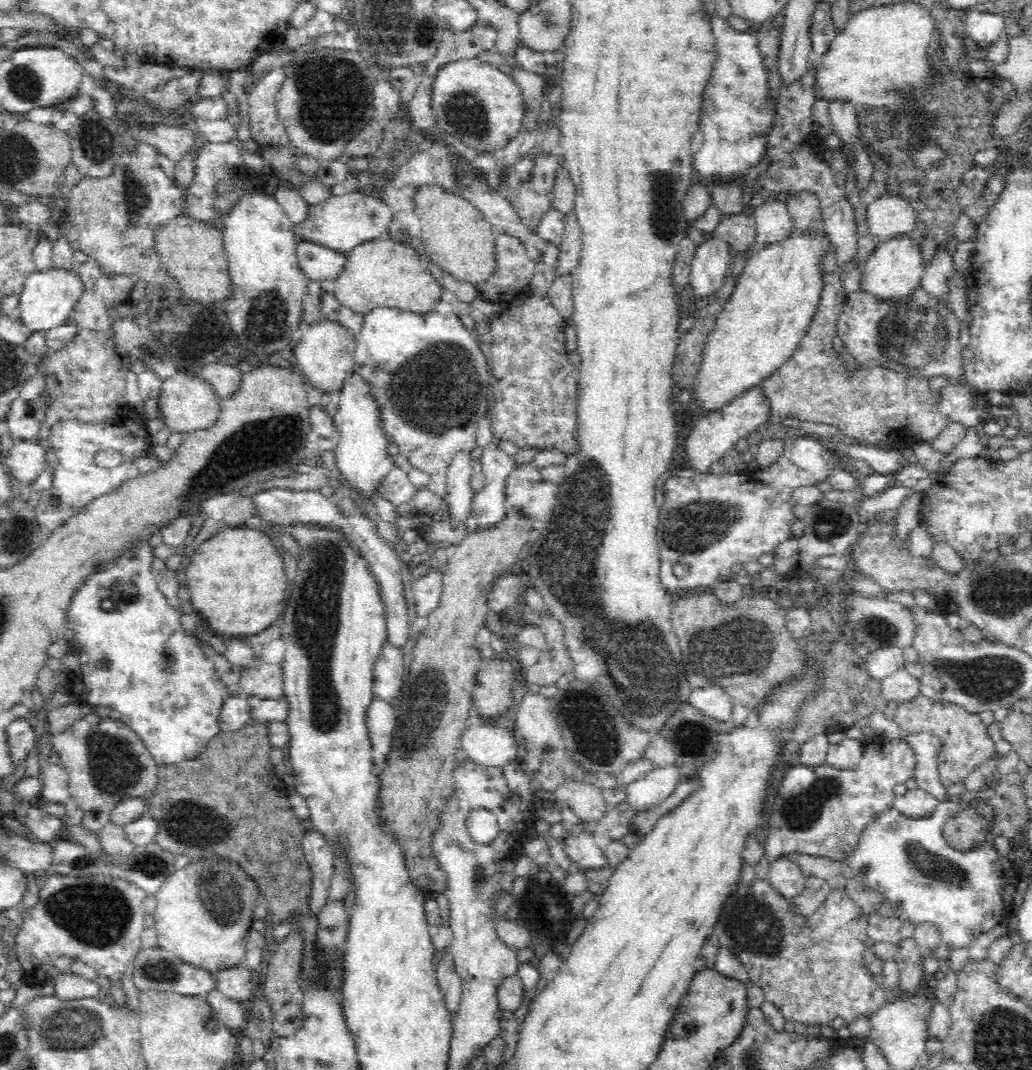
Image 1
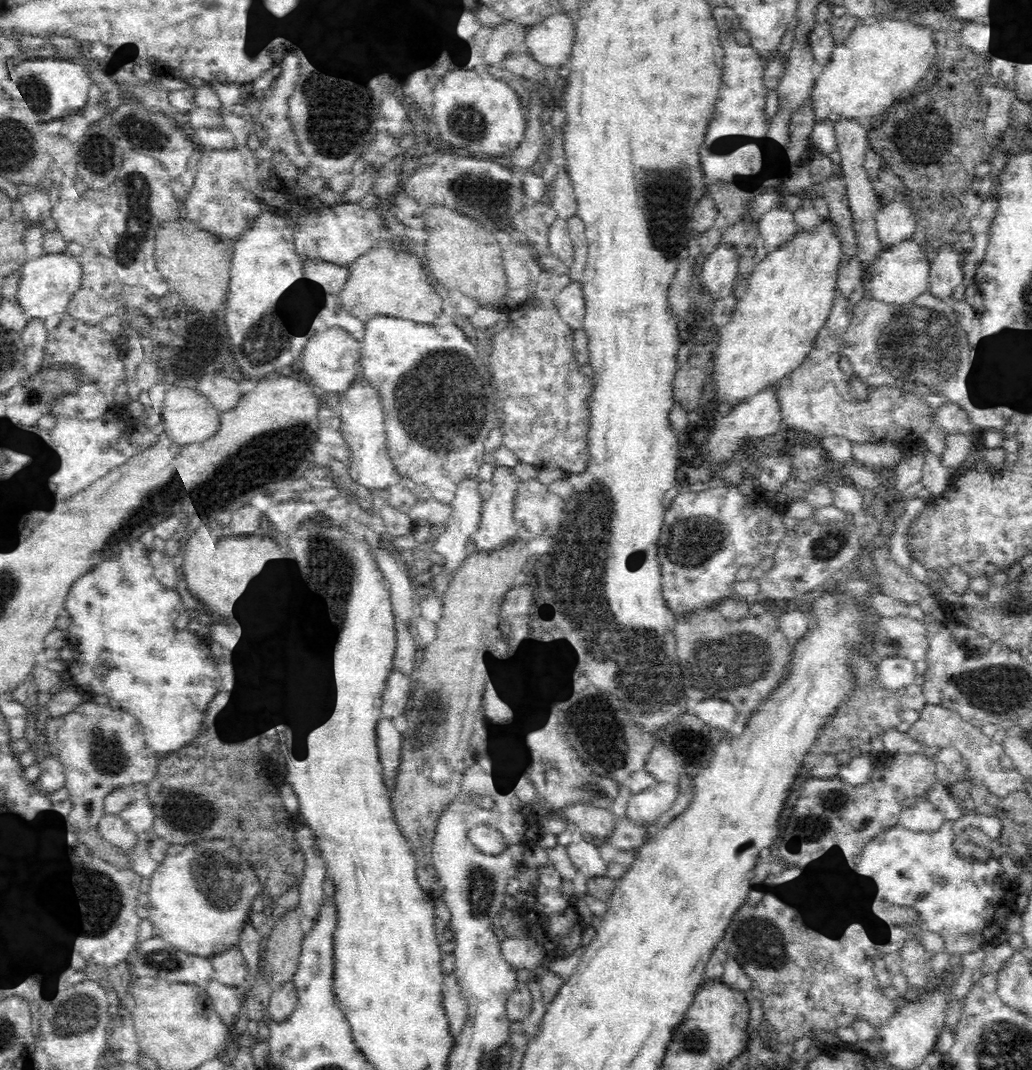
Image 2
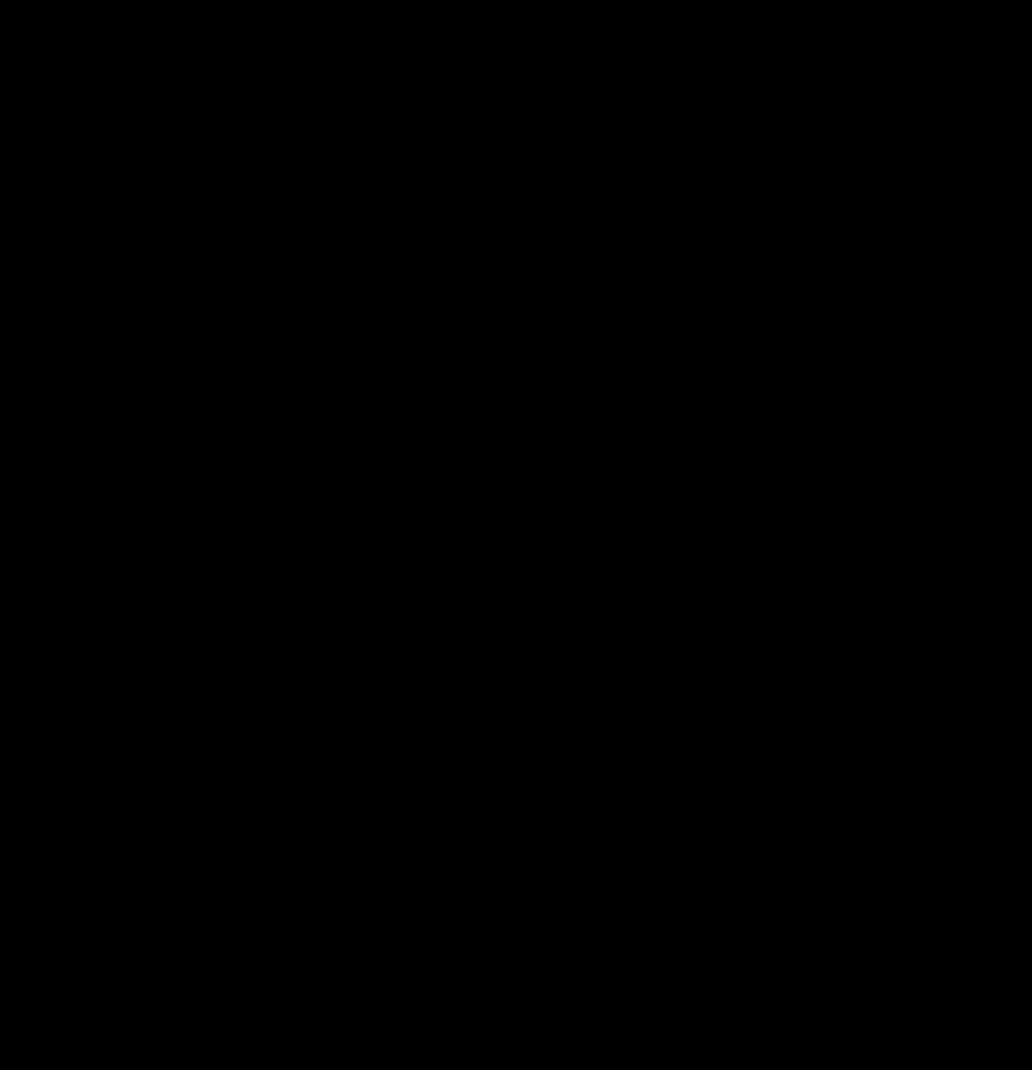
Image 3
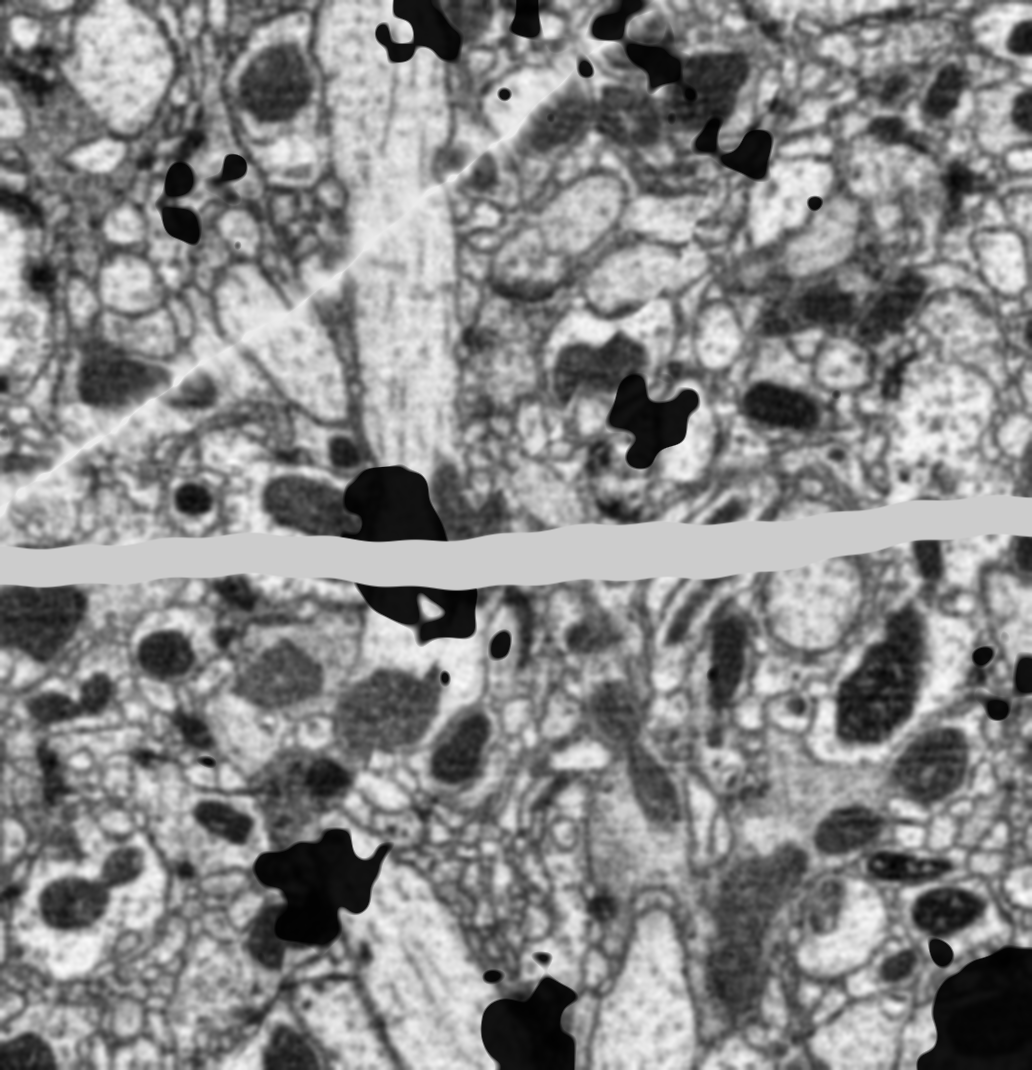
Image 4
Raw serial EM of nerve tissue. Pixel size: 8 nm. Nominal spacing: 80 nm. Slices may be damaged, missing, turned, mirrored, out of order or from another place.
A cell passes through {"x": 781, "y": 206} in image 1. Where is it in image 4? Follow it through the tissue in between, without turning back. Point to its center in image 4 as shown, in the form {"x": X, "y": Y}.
{"x": 241, "y": 230}

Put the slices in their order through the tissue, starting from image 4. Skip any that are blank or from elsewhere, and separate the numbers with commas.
4, 1, 2

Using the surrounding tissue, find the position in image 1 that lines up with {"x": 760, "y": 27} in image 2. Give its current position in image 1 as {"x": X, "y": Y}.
{"x": 755, "y": 15}

